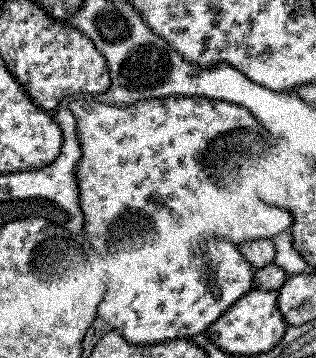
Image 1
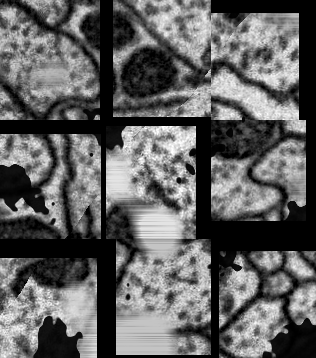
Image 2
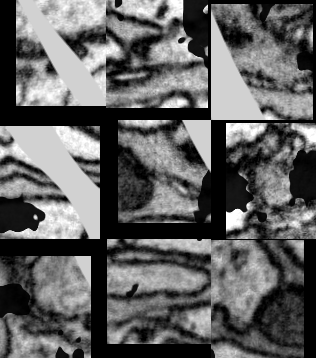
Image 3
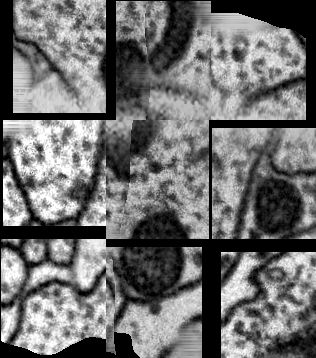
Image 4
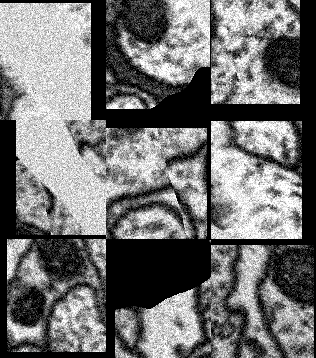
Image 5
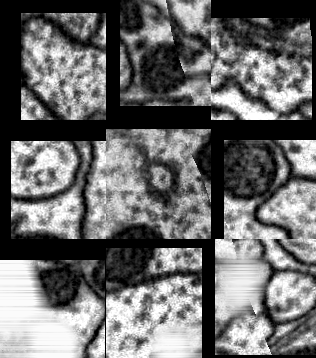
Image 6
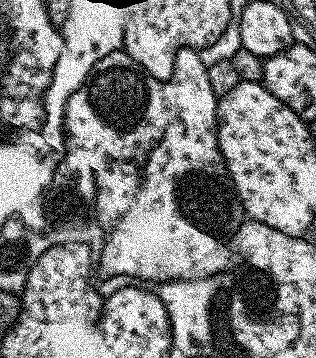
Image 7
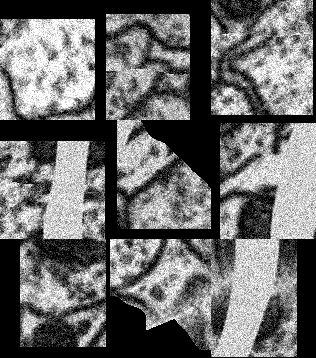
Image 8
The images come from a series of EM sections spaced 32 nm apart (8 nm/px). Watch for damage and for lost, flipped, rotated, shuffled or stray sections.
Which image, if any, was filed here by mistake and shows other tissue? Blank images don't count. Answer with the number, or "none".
3

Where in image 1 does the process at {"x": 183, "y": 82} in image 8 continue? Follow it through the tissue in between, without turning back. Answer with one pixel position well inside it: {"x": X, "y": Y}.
{"x": 259, "y": 253}

